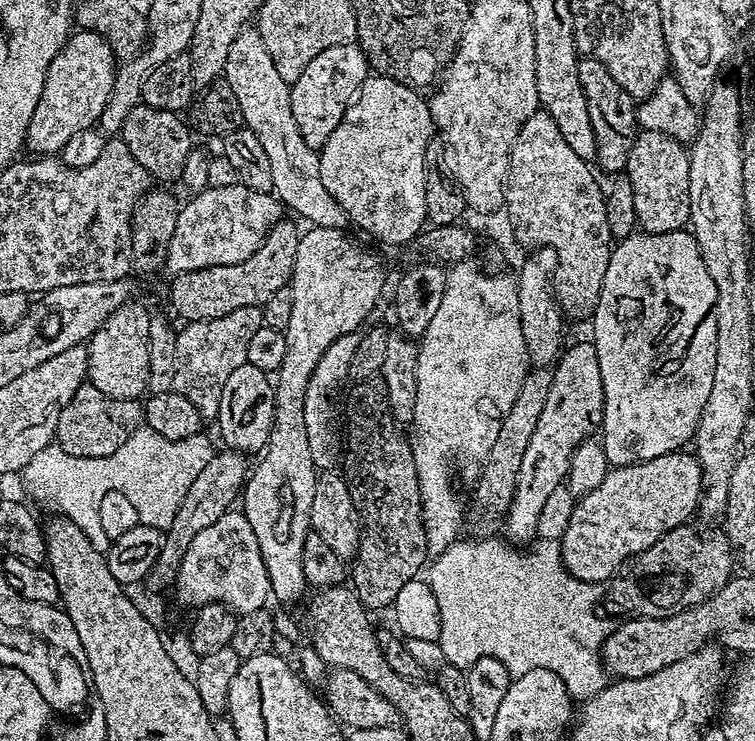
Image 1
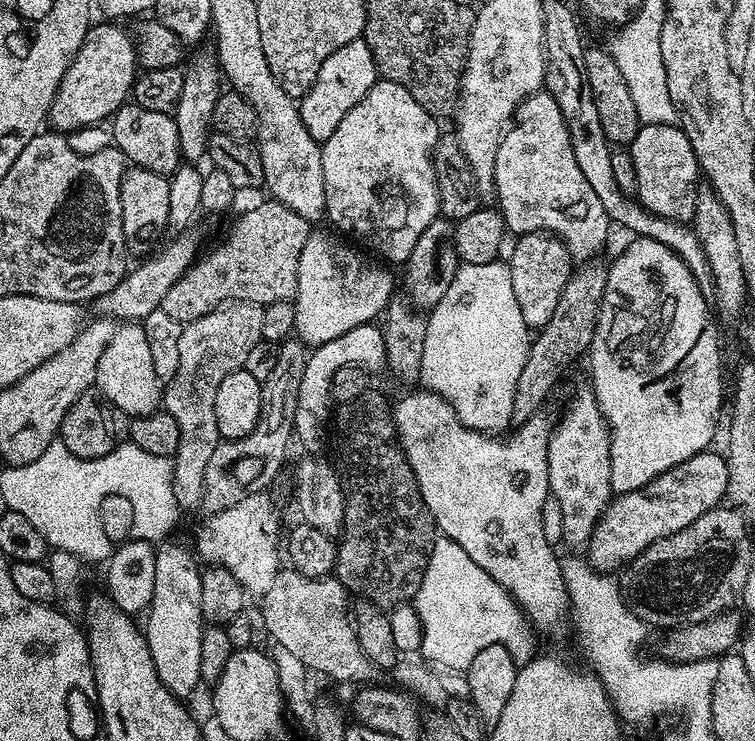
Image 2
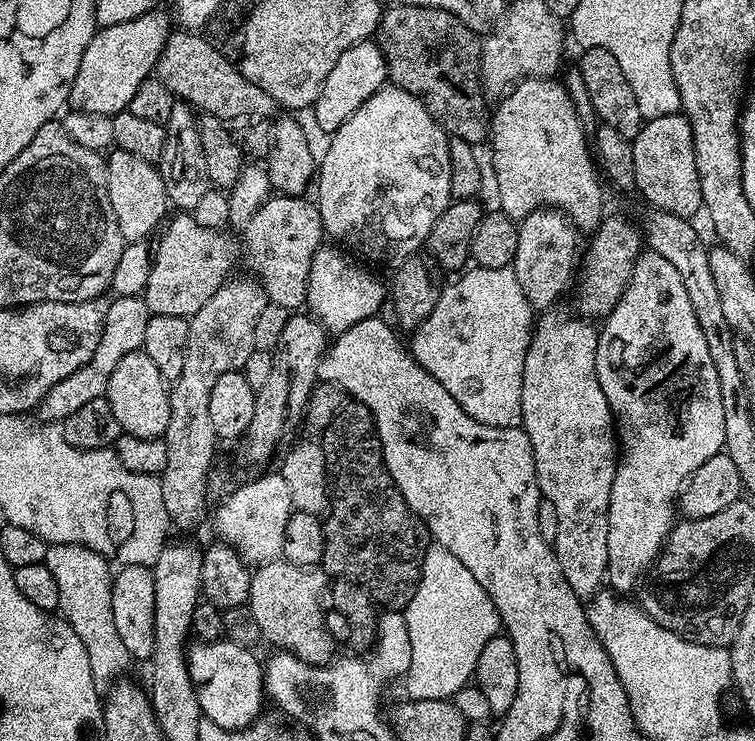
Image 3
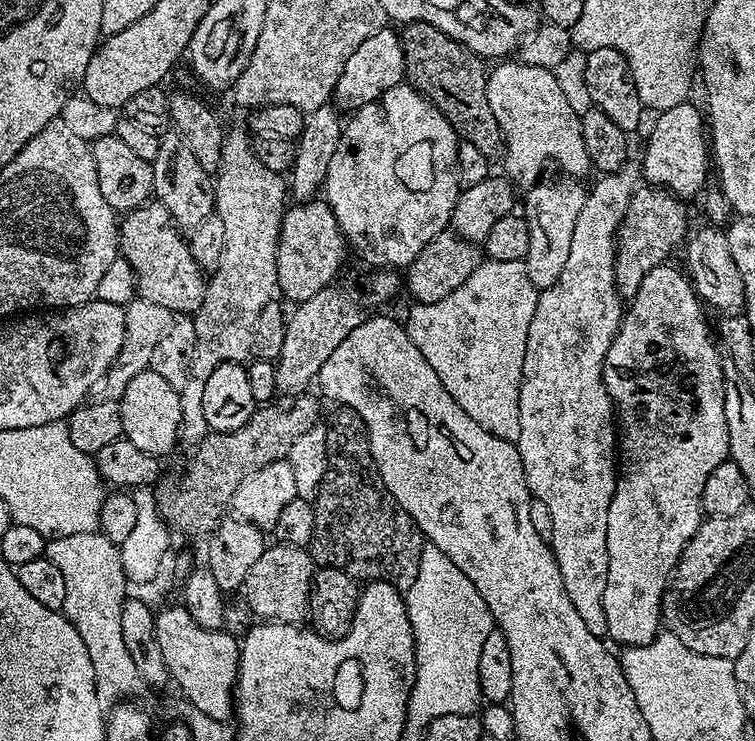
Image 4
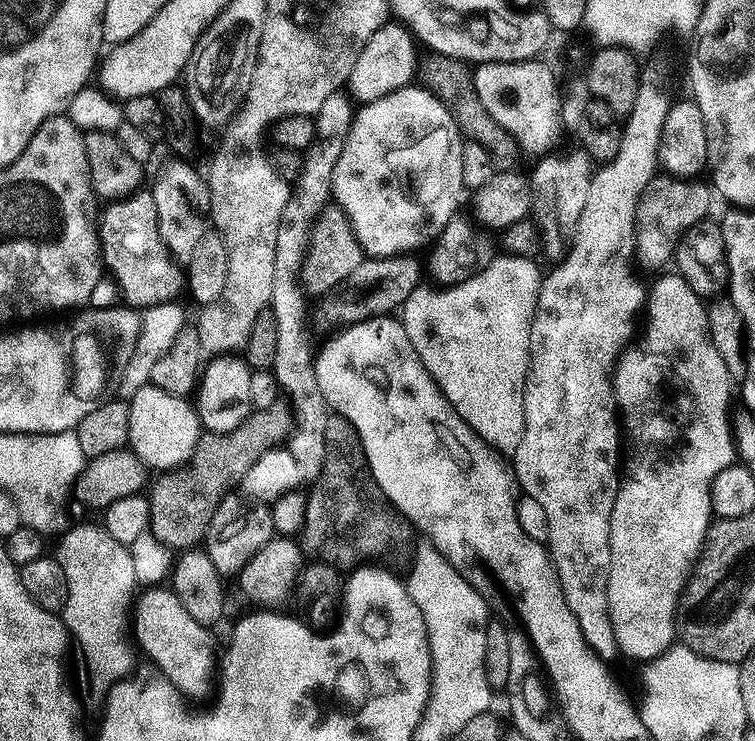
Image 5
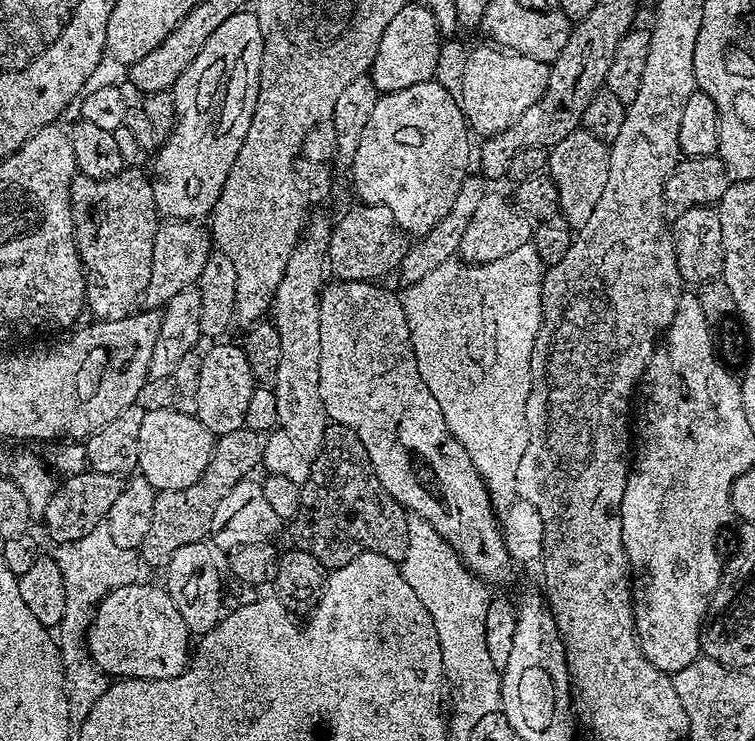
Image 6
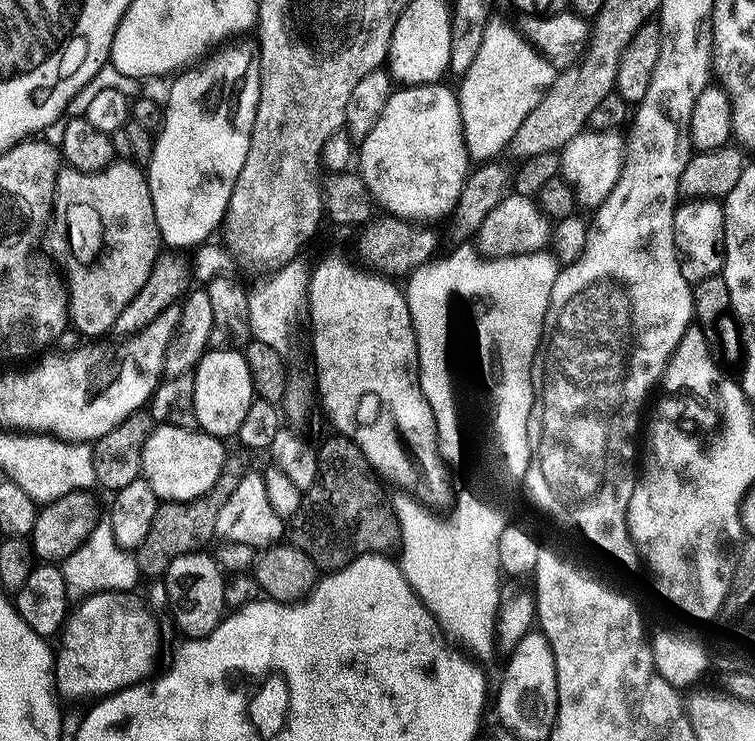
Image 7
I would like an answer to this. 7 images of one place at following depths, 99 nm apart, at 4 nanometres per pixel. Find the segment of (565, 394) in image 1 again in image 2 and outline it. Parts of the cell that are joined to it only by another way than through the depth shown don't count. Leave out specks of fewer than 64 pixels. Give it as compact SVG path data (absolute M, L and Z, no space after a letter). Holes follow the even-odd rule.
M416 390L405 391L408 393L400 401L395 401L392 409L392 420L396 423L396 434L400 437L400 448L404 452L410 470L418 482L424 505L428 507L428 512L436 524L439 535L445 540L458 542L458 546L462 546L462 550L466 550L466 554L470 554L470 558L474 558L474 562L478 562L478 566L482 566L482 570L486 570L486 574L490 574L490 578L494 578L494 582L498 582L506 591L511 592L513 598L516 599L516 603L524 609L524 615L528 617L537 633L554 631L563 620L565 623L570 612L570 605L568 602L568 587L560 569L561 557L556 556L557 549L546 542L546 534L542 531L542 506L550 494L548 490L548 437L550 435L550 424L543 420L543 415L537 414L531 420L527 420L525 424L519 425L515 429L516 433L513 436L505 435L501 438L496 434L475 432L475 430L463 424L458 418L458 414L454 414L450 402L443 400L436 392L427 390L412 391Z

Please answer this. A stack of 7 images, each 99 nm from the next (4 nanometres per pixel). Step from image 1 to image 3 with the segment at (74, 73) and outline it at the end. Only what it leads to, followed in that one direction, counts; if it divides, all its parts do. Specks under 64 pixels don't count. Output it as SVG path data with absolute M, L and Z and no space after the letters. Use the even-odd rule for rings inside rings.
M153 10L130 22L118 22L118 26L96 31L94 38L90 38L90 46L86 46L86 54L82 54L78 78L74 78L70 97L73 109L111 117L127 109L134 94L138 94L138 86L155 73L158 58L168 41L169 13L160 11Z

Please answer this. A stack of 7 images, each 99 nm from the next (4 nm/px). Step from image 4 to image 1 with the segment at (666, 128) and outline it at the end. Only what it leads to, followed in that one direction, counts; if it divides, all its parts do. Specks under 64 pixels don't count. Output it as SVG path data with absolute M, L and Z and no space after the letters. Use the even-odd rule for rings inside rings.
M640 130L636 133L634 150L630 150L627 174L634 190L636 223L645 233L679 232L690 218L689 149L672 136L661 132Z

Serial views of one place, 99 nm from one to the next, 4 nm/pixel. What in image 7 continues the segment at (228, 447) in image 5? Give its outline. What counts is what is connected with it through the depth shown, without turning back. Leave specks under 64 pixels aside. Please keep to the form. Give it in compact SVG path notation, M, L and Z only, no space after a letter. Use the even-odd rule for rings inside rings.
M226 470L218 478L218 482L204 496L197 500L187 502L164 502L159 505L154 514L154 522L150 522L150 534L134 550L136 565L141 577L156 576L163 577L170 562L187 552L198 552L205 547L208 539L216 536L218 526L218 514L236 489L237 473Z

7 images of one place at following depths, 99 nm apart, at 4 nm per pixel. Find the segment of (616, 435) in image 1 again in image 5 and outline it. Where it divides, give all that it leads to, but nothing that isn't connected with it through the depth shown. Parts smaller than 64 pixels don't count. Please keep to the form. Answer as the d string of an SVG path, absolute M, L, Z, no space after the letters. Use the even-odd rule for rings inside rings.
M671 274L672 276L664 276L656 285L651 285L650 291L646 296L646 317L648 316L648 321L643 321L642 331L639 333L638 339L631 346L623 349L618 357L618 363L612 373L612 393L616 395L616 406L618 409L619 419L622 421L622 432L626 437L626 463L622 468L622 475L620 477L620 489L618 494L614 498L614 510L610 514L610 570L608 571L608 613L610 614L610 622L614 626L614 638L616 639L617 649L621 653L625 652L632 660L640 660L639 662L647 662L649 660L655 660L656 657L661 656L663 652L668 651L669 648L673 647L674 641L678 636L678 622L676 624L676 607L680 604L680 591L684 588L684 579L688 576L688 571L690 573L693 571L694 565L697 560L700 559L701 549L704 547L705 540L708 536L708 530L714 523L714 511L712 509L712 483L714 478L718 478L722 474L722 470L726 470L730 465L734 463L738 456L738 449L736 447L735 439L732 435L732 420L730 419L730 412L728 416L728 407L732 404L732 388L734 388L734 381L728 376L728 371L726 366L722 362L722 358L718 354L718 350L714 350L714 342L710 338L708 333L708 309L706 307L705 301L701 298L695 290L689 286L689 284L680 277L679 274Z

